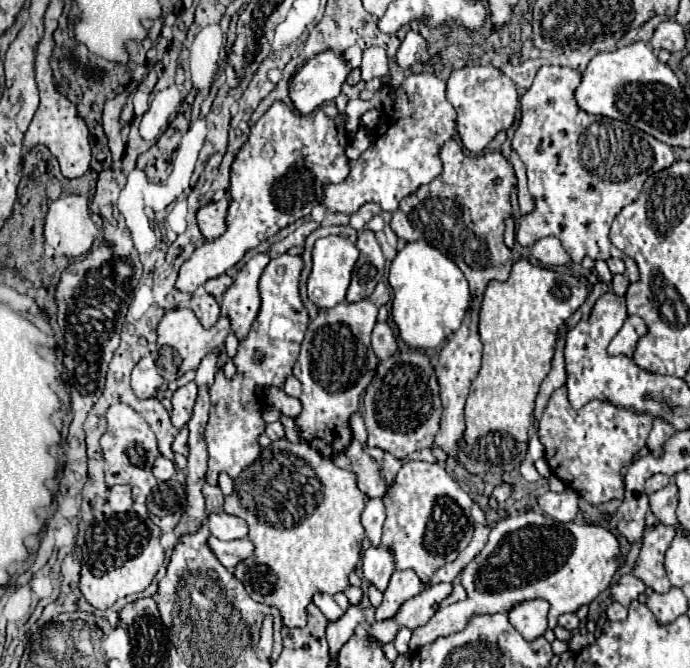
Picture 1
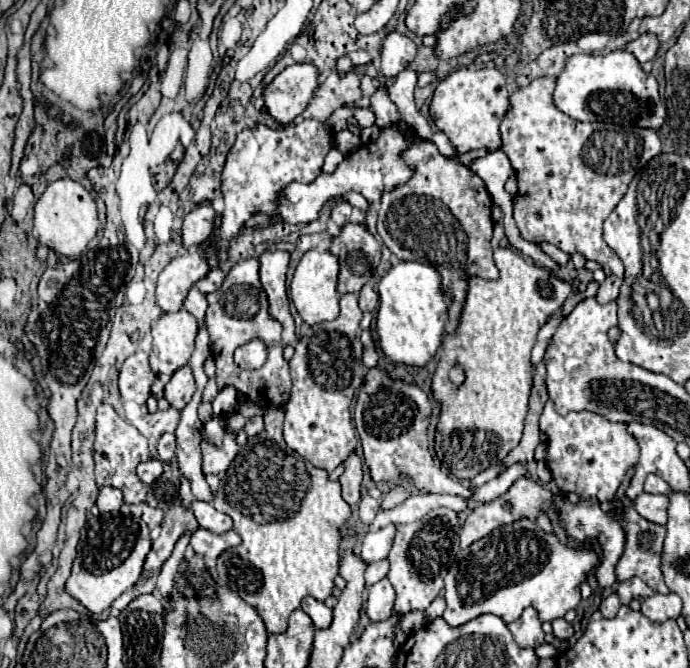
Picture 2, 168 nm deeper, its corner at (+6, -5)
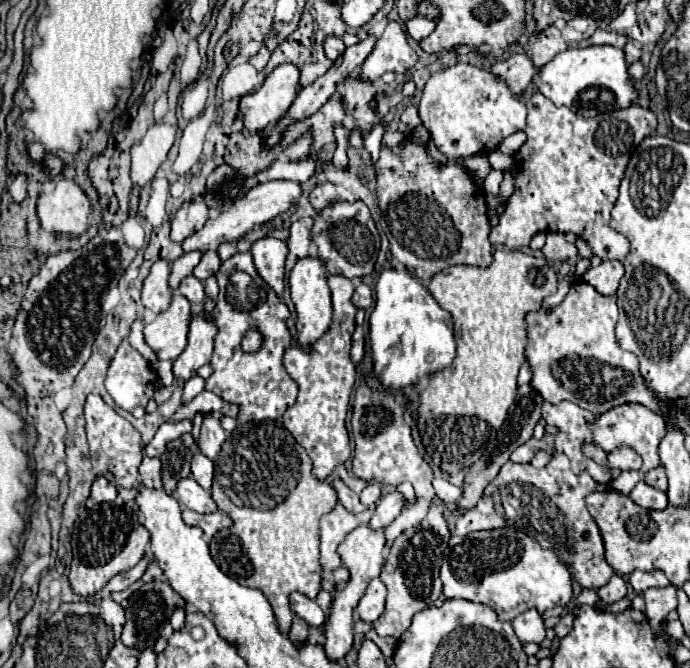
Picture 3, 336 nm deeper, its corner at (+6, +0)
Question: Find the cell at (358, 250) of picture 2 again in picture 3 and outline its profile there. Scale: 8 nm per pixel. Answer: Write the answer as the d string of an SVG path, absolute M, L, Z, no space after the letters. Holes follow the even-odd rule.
M333 202L317 212L311 238L317 244L317 258L323 262L329 274L343 274L347 278L363 278L373 272L379 252L379 232L369 214L365 202Z

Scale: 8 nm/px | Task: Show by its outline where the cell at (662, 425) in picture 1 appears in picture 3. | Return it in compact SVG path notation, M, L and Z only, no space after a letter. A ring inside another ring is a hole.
M621 404L617 408L611 408L609 412L603 412L595 420L591 420L589 430L593 432L593 444L603 448L605 452L613 452L621 446L633 448L643 458L643 472L653 470L661 464L657 446L665 434L665 420L661 414L653 412L651 408L645 408L643 404Z

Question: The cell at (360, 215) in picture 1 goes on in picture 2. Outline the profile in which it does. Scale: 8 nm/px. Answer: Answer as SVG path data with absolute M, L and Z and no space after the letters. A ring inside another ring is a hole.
M341 199L341 201L337 201L337 205L335 205L333 213L331 213L331 221L335 221L339 227L347 225L349 217L351 217L351 211L353 211L353 205L349 201Z

